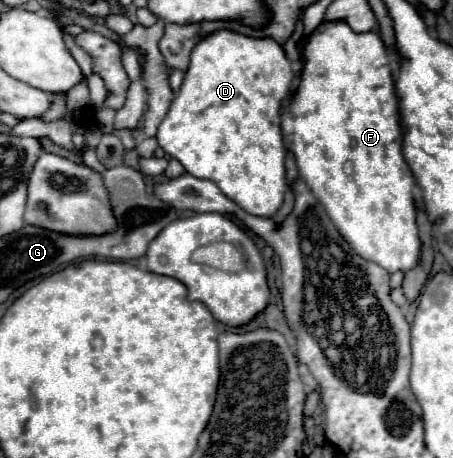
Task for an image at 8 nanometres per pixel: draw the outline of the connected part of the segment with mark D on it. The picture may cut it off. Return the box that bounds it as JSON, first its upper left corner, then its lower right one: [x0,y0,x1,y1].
[156,30,292,216]

